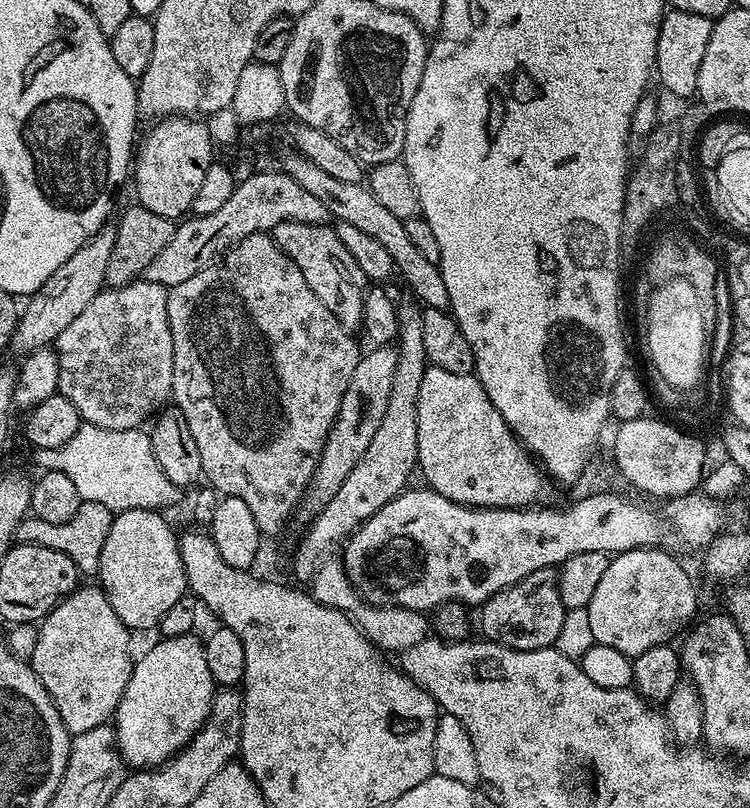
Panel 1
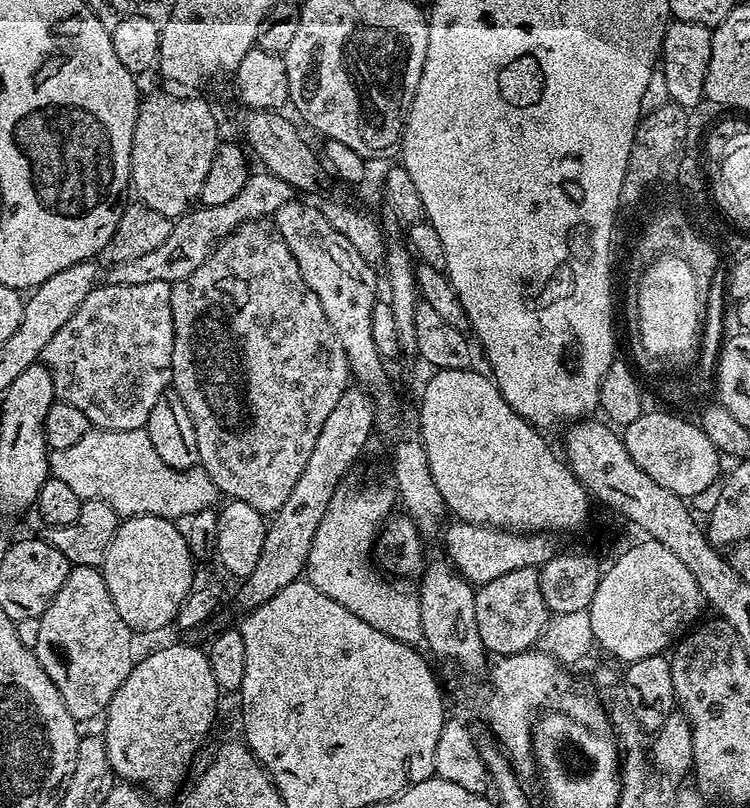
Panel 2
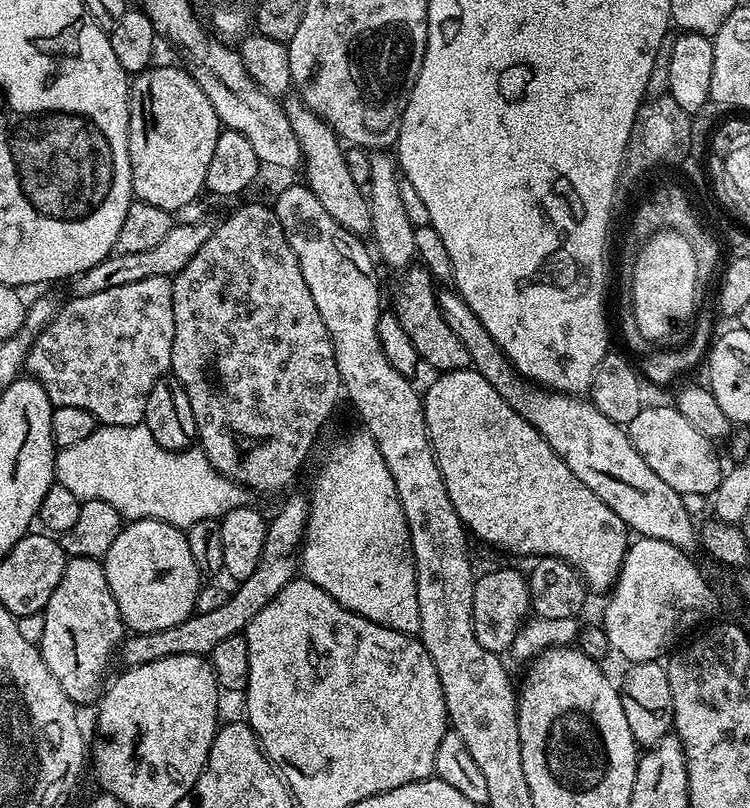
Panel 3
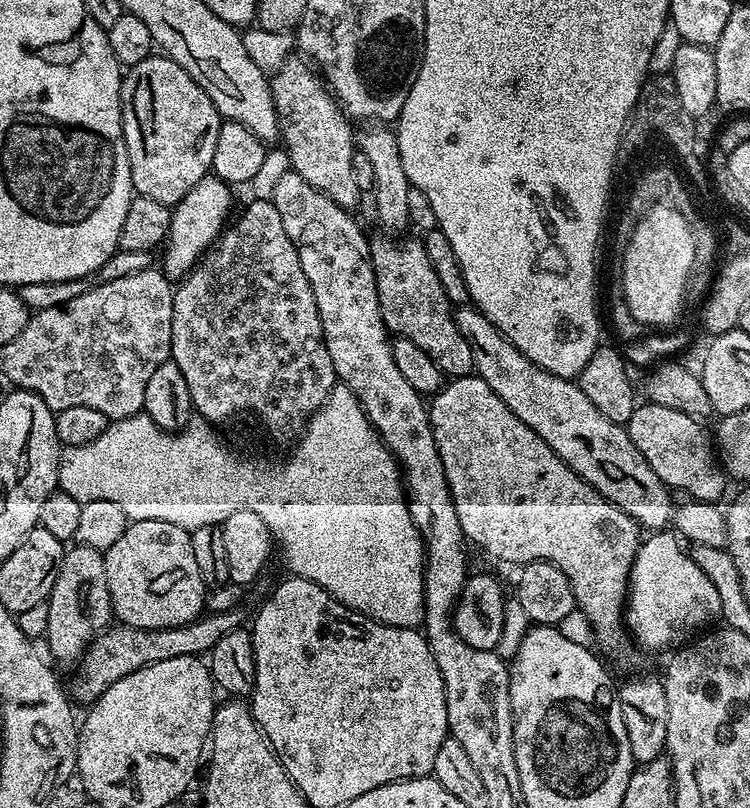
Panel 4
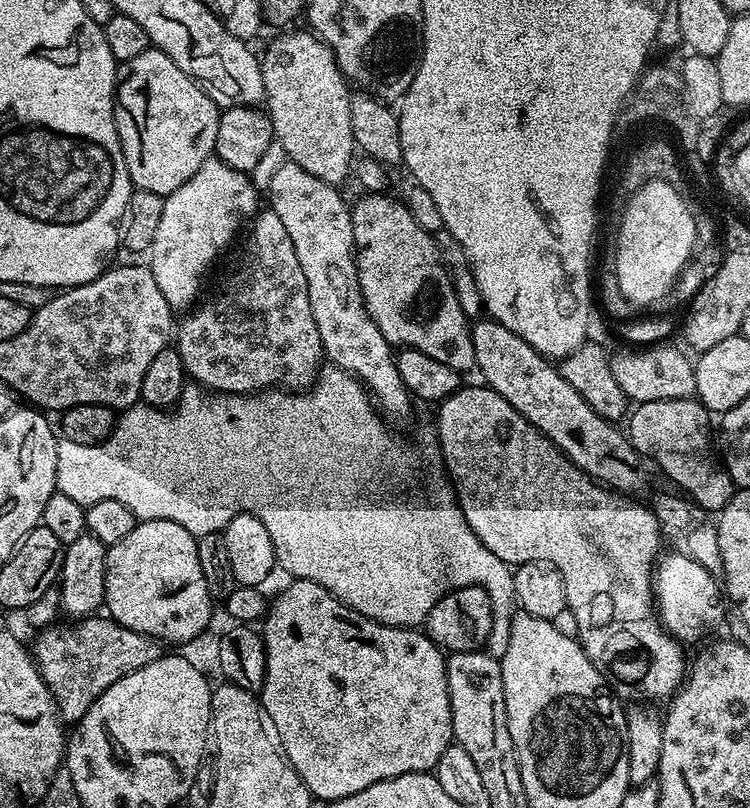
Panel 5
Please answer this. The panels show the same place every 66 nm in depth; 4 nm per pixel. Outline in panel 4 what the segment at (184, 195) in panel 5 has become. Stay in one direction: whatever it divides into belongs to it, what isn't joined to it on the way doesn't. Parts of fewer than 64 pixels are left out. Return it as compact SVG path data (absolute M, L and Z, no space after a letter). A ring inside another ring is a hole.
M209 174L190 190L190 194L186 194L186 198L182 198L179 204L172 208L172 221L168 227L166 247L163 249L164 264L162 263L163 271L169 277L187 276L201 256L215 244L229 219L228 211L232 208L231 191L233 192L233 189L219 176Z

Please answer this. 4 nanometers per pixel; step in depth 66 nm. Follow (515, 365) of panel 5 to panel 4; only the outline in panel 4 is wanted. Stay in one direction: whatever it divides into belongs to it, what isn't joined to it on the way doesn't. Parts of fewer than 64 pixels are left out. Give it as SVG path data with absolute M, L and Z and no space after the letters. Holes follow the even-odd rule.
M457 307L454 317L458 334L462 334L466 346L470 346L475 375L482 377L486 386L490 386L574 474L594 486L611 504L617 504L641 529L664 530L671 525L673 493L665 477L638 450L625 425L610 422L610 418L586 398L576 380L558 378L530 362L475 307Z

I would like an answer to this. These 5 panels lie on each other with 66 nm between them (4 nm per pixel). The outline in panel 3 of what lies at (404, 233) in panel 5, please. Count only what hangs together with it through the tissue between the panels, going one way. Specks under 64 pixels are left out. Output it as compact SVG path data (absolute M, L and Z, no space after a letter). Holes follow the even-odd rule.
M412 266L403 273L400 285L396 288L396 297L390 304L391 311L396 313L398 322L406 334L410 334L410 342L414 342L414 350L420 355L425 365L436 368L437 373L457 372L469 367L472 363L470 354L466 354L466 346L458 342L458 337L450 331L450 326L442 318L438 310L436 294L437 285L432 275L423 266Z

